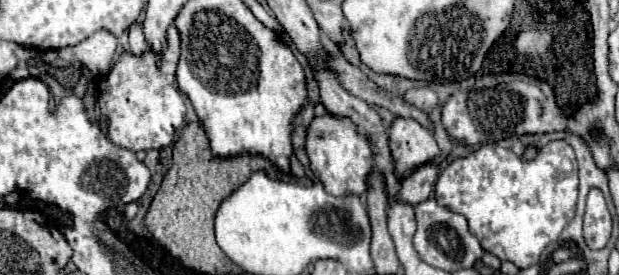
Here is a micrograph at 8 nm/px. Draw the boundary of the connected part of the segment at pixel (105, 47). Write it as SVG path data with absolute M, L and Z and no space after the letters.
M98 31L94 33L94 37L88 37L86 41L74 47L62 47L56 53L64 61L78 59L82 65L90 69L94 79L102 79L112 67L114 51L116 51L116 37L106 31Z

